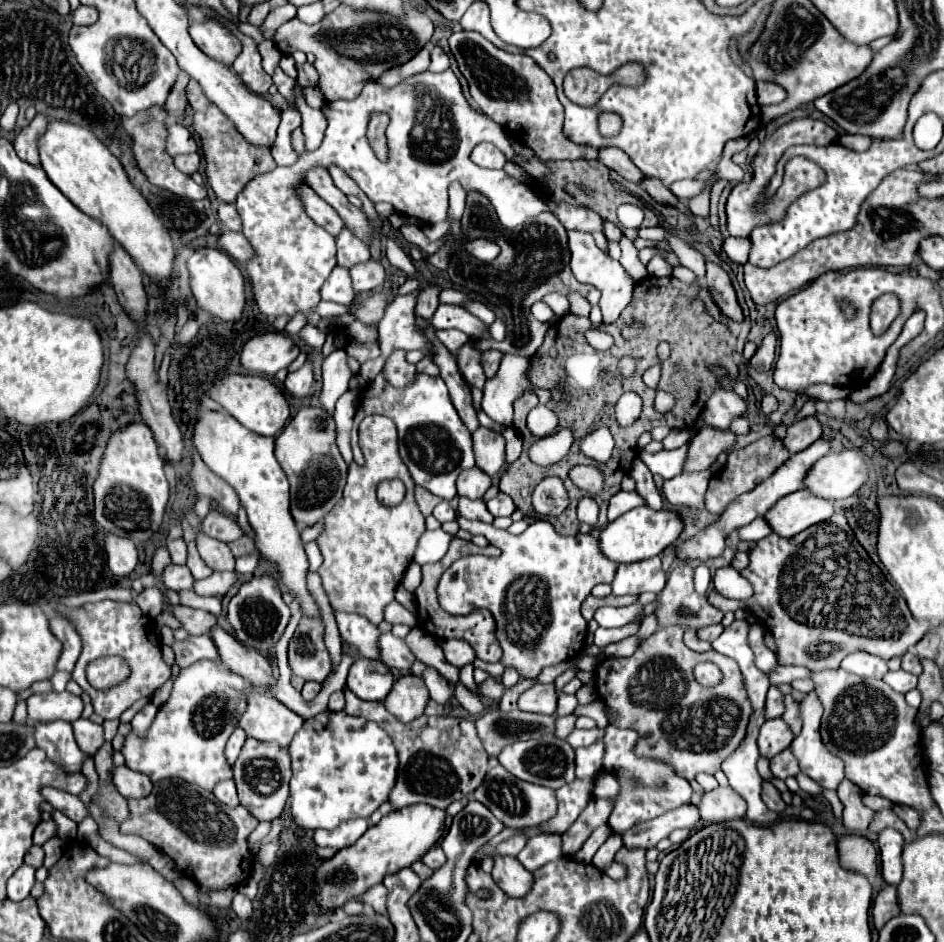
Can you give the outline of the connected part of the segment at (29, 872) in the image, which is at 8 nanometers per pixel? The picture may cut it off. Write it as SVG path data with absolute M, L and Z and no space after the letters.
M23 864L9 878L9 882L7 882L7 896L11 900L19 902L19 900L23 900L23 898L29 896L33 884L35 884L35 868L29 866L29 864Z

